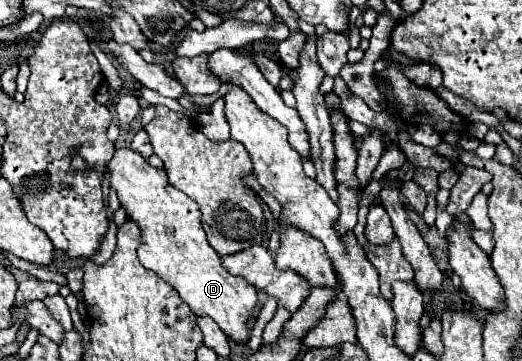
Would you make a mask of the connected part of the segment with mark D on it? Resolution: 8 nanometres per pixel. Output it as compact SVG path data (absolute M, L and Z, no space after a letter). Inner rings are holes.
M115 148L103 174L111 190L117 192L127 218L141 228L141 246L137 248L139 262L173 284L195 314L211 316L229 338L245 344L249 340L245 320L259 312L257 290L245 278L229 274L221 266L219 254L211 248L199 224L199 206L169 184L163 168L151 166L133 148Z

